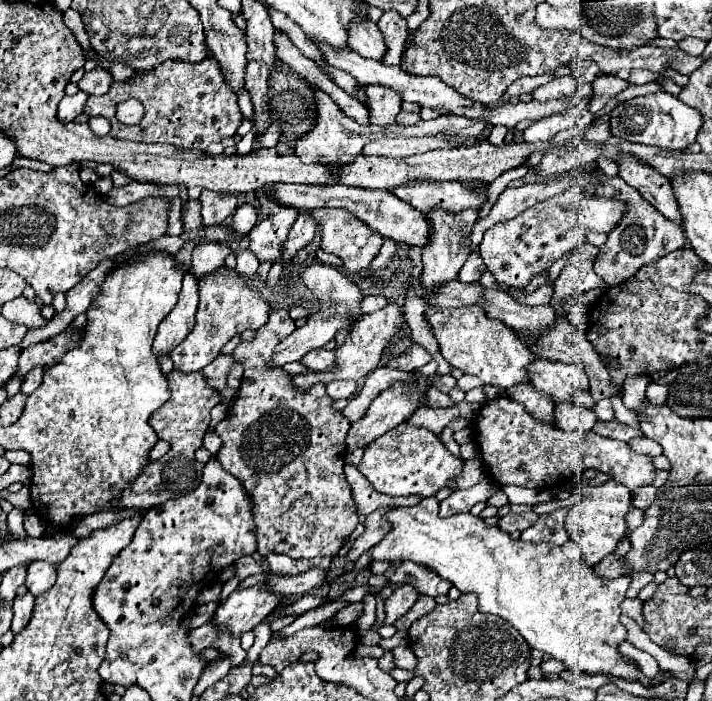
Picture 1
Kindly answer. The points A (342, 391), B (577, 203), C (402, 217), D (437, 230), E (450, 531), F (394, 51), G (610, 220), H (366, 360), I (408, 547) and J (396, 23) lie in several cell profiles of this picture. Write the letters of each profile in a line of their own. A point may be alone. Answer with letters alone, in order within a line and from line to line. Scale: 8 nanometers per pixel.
A
B G
C
D
E I
F J
H

